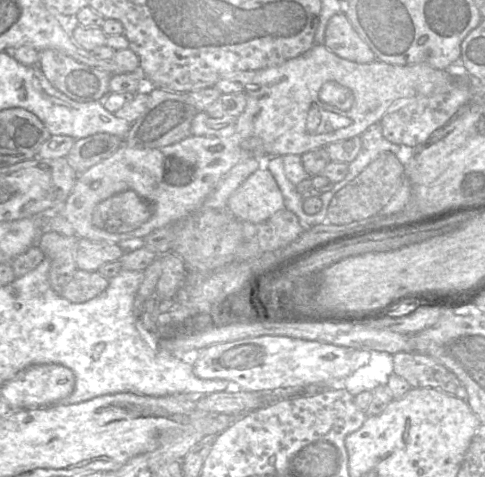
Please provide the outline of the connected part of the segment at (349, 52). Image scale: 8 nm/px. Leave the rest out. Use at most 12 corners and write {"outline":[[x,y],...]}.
{"outline":[[343,12],[329,19],[324,45],[353,62],[377,60]]}

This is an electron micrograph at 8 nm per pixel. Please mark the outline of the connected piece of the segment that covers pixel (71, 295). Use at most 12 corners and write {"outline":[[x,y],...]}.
{"outline":[[77,269],[61,296],[84,303],[107,289],[97,271]]}

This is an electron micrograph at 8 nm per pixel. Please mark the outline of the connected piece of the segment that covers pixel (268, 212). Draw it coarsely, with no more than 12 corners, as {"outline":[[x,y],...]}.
{"outline":[[263,166],[230,195],[226,208],[260,223],[285,206]]}

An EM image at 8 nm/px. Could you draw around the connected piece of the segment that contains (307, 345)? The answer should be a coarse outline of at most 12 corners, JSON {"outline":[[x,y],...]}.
{"outline":[[285,336],[199,350],[200,379],[248,392],[341,388],[370,352]]}

